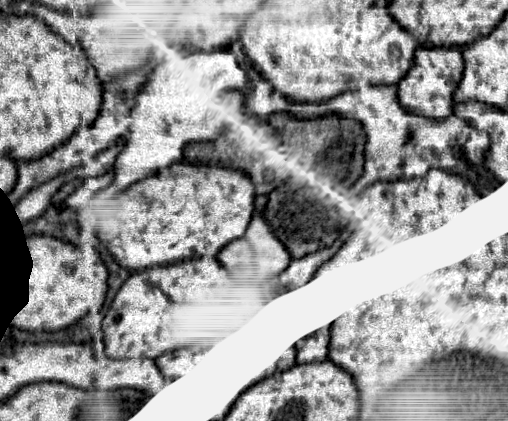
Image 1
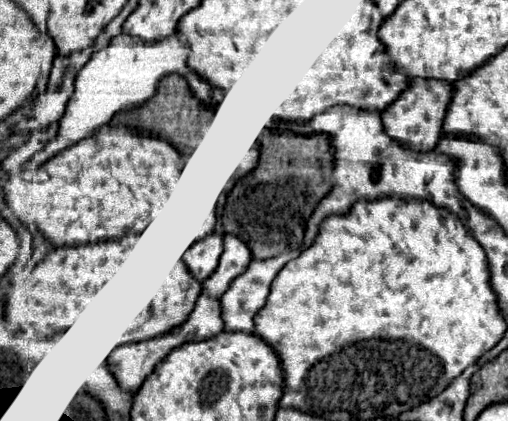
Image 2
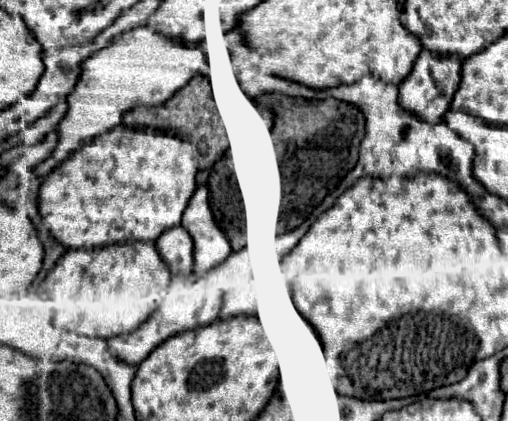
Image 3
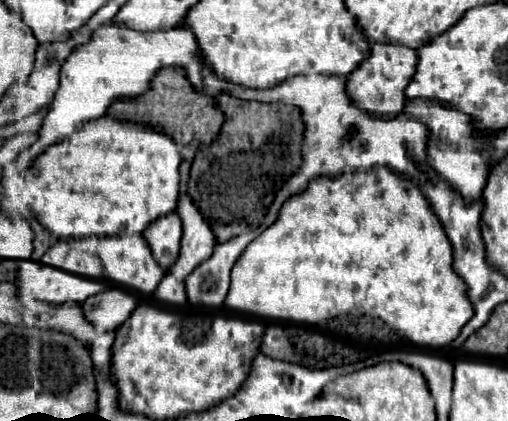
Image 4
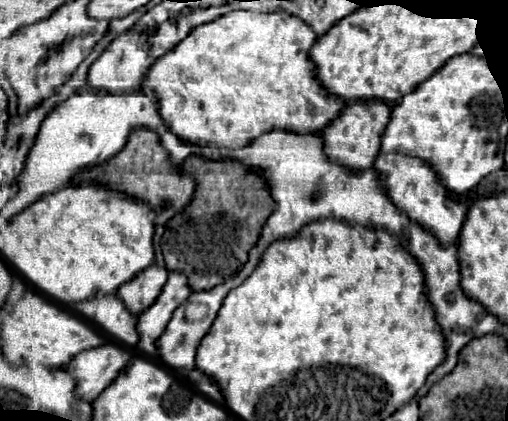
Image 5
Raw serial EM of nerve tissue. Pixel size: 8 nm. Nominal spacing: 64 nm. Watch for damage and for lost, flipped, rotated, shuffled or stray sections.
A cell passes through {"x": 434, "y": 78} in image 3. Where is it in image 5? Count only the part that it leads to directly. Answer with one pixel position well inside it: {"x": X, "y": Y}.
{"x": 353, "y": 139}

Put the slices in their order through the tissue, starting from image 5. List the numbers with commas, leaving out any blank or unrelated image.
5, 2, 4, 1, 3

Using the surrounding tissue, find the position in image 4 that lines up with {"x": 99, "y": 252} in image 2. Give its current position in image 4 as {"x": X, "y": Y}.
{"x": 93, "y": 254}

